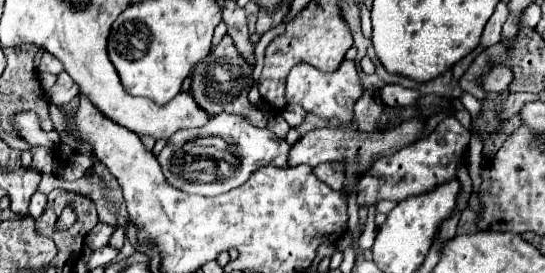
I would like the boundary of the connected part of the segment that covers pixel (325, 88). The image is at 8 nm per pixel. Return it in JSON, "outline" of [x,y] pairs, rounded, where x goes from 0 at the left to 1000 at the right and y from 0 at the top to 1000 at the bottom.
{"outline":[[[629,223],[626,245],[611,267],[589,267],[585,253],[571,253],[571,238],[549,238],[527,282],[527,370],[530,370],[530,385],[545,377],[563,414],[578,414],[578,421],[600,429],[600,436],[618,429],[626,443],[644,443],[648,385],[662,355],[662,341],[666,341],[666,319],[662,319],[655,245],[648,223]]]}

